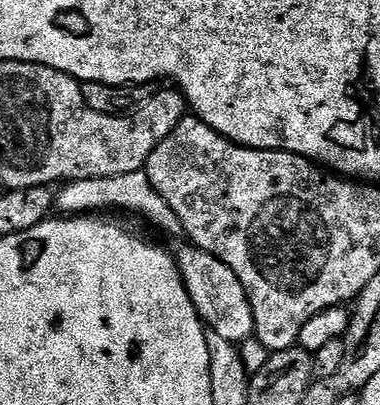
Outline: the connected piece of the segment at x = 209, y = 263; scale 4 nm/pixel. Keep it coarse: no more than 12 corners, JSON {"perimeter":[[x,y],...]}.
{"perimeter":[[191,243],[176,266],[205,326],[241,343],[256,332],[234,271]]}

